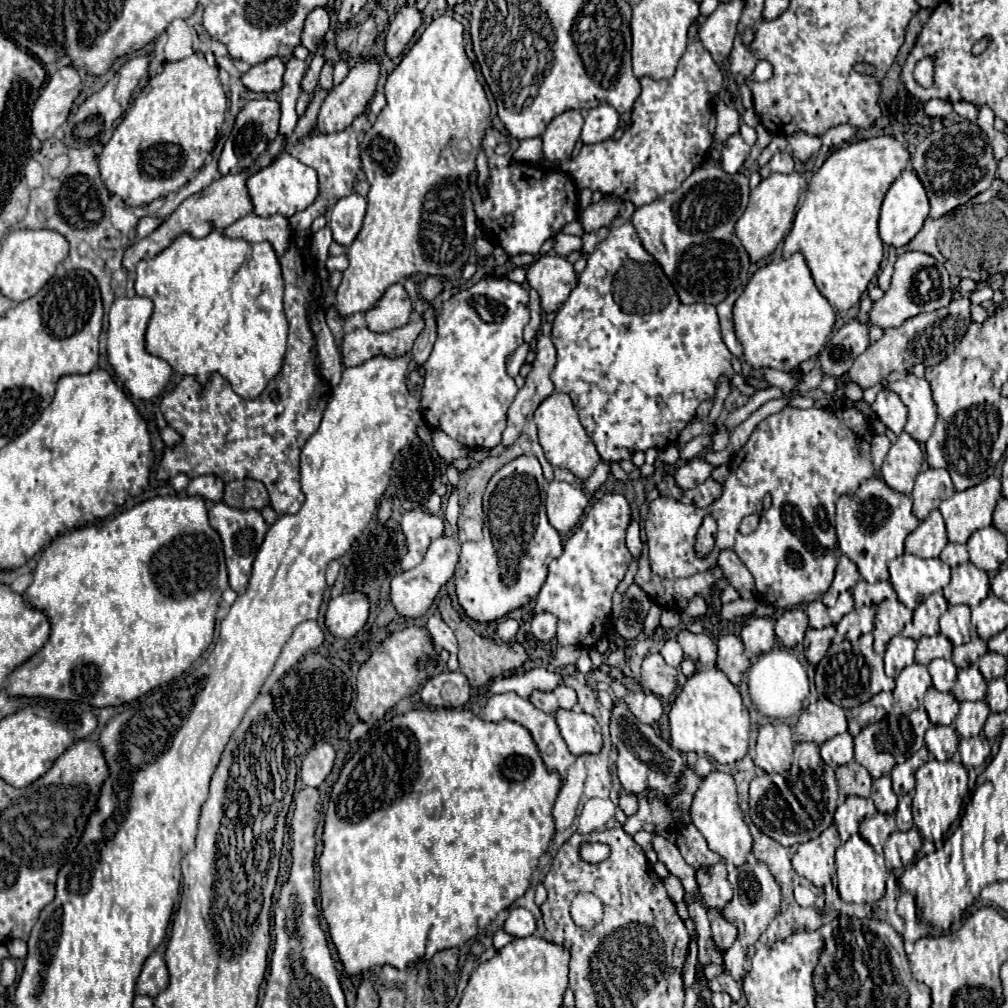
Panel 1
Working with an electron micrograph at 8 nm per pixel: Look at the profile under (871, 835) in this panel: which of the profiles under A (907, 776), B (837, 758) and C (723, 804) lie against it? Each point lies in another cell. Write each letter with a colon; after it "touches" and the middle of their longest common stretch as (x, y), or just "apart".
A: apart
B: apart
C: apart

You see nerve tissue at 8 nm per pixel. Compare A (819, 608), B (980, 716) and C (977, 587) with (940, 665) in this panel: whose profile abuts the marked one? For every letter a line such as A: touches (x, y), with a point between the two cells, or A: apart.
A: apart
B: apart
C: apart

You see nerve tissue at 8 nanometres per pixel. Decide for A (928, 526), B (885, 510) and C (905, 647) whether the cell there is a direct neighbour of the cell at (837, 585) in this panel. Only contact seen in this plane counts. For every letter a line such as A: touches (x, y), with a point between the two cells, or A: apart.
A: apart
B: touches (853, 562)
C: apart

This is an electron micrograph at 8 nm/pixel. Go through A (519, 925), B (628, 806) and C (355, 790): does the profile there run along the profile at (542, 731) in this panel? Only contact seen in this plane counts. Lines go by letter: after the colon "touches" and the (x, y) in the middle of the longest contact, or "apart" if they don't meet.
A: apart
B: apart
C: touches (531, 738)

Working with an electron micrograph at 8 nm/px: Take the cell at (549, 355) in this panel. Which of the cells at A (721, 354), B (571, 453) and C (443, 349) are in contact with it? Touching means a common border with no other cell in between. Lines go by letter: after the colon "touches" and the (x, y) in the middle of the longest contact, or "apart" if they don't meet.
A: touches (554, 364)
B: touches (541, 402)
C: touches (506, 416)

